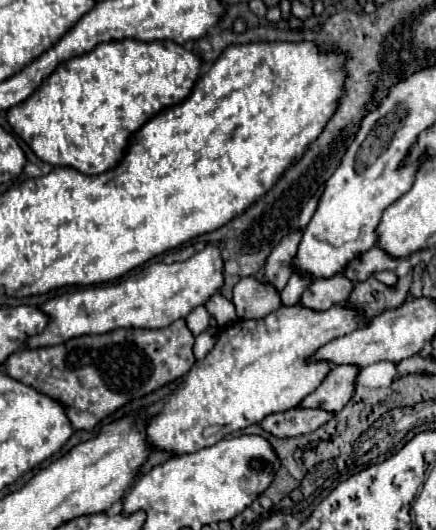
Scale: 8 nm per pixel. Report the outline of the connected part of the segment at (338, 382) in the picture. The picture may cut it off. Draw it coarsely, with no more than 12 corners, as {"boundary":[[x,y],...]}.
{"boundary":[[333,364],[299,406],[339,412],[355,392],[353,364]]}

